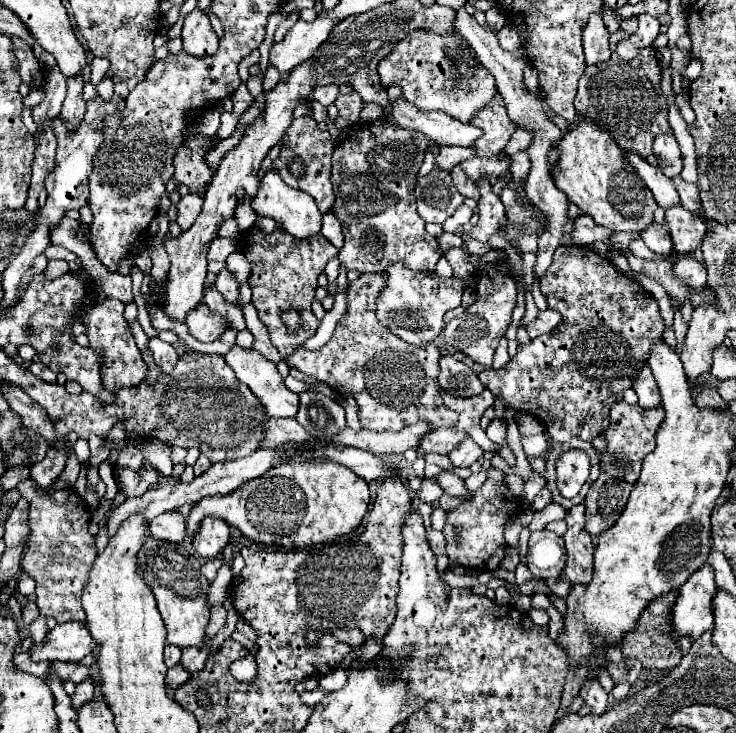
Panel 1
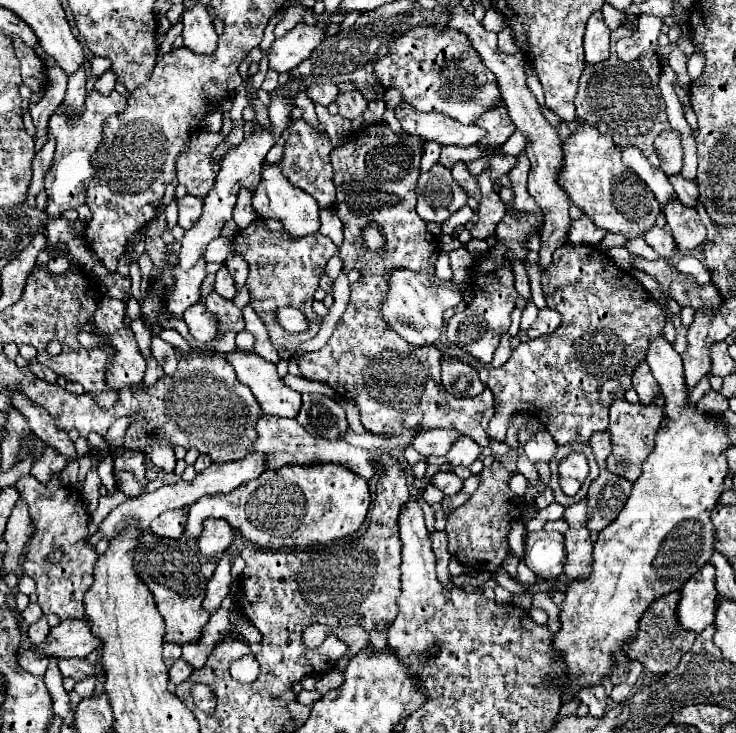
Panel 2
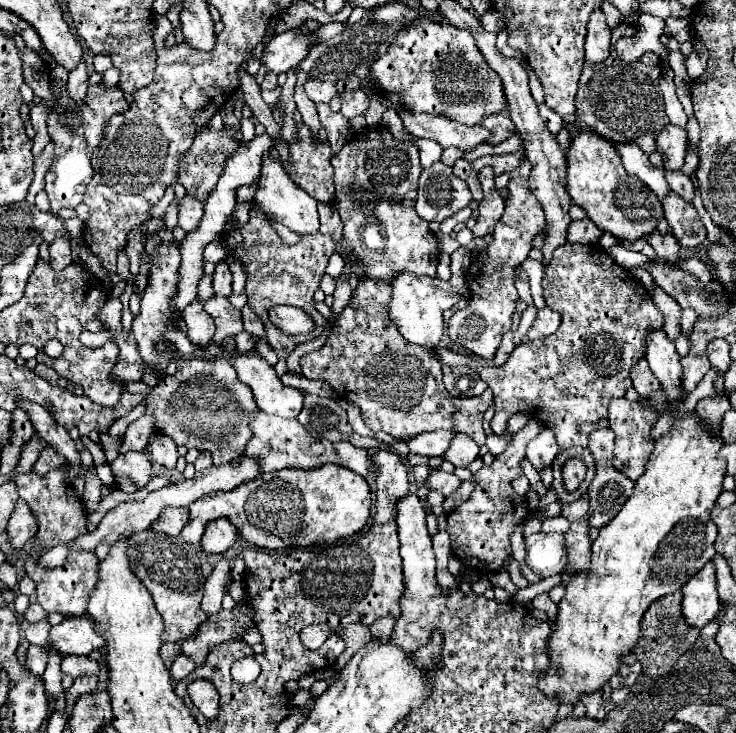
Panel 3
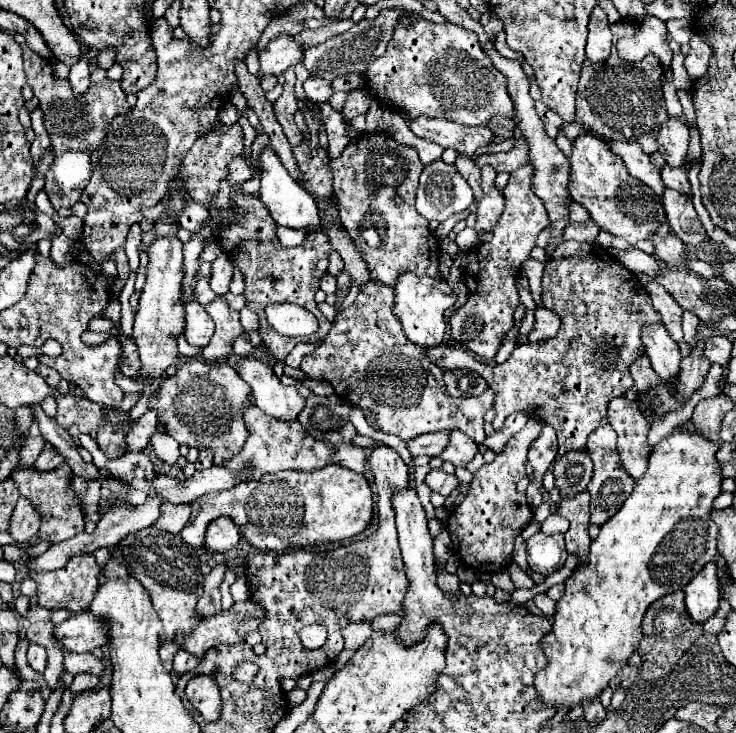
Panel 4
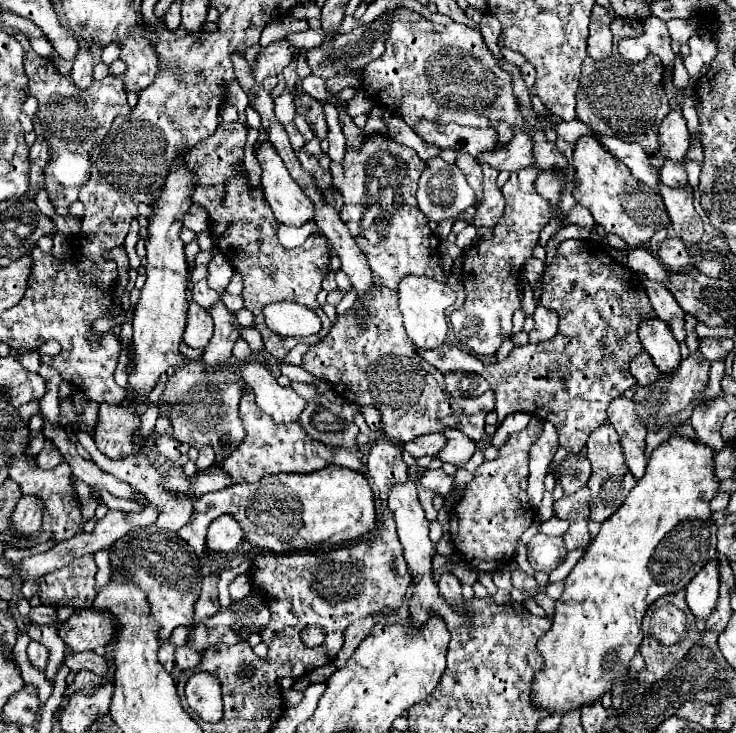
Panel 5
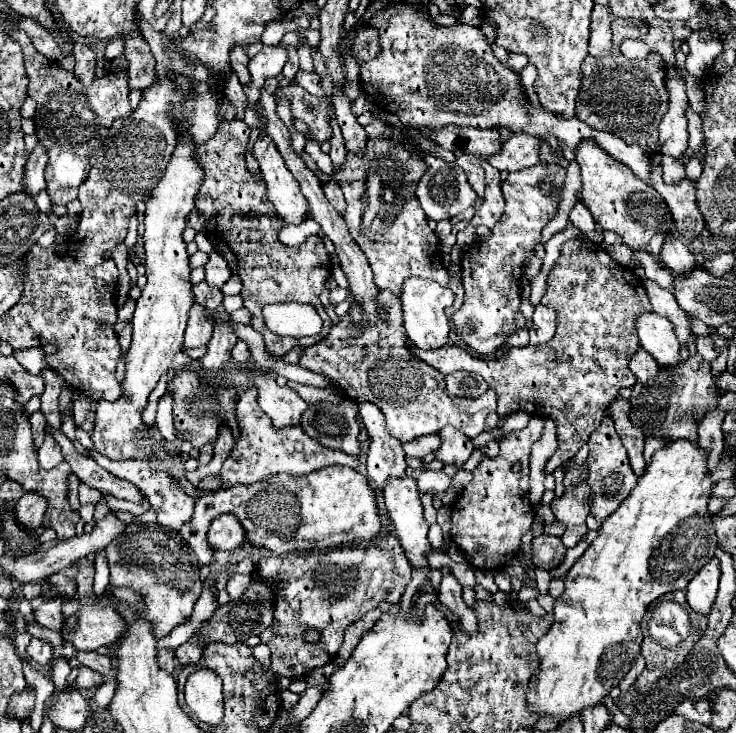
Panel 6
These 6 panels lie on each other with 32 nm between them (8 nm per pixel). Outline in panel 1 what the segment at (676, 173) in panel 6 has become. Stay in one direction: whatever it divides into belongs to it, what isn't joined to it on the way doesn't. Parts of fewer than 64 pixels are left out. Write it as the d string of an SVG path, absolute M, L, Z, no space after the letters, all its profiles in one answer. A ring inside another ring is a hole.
M680 176L672 178L672 182L676 184L676 190L680 194L680 200L682 200L682 206L694 214L700 214L700 196L698 196L698 188L696 184L690 184L690 182L684 182Z

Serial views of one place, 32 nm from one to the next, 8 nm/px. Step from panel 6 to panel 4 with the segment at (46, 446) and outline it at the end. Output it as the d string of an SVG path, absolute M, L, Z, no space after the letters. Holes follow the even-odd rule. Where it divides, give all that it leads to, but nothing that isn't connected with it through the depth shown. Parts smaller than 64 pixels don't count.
M46 444L34 466L36 466L36 470L54 470L62 462L64 462L64 458L56 452L56 448L52 448L52 444Z

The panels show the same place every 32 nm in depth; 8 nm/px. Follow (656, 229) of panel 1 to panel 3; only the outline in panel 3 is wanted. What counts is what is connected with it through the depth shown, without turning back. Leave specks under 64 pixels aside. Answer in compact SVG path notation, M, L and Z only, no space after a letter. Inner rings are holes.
M654 230L648 236L648 242L652 244L654 252L656 252L656 260L664 260L666 264L678 266L682 260L682 248L680 244L676 244L676 238L668 232L668 234L660 234L658 230Z

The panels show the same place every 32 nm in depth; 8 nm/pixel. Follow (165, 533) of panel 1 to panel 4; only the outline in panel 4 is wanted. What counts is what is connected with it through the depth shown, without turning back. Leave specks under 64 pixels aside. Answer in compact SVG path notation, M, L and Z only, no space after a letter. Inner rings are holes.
M160 504L160 516L154 522L158 530L178 534L190 520L190 504Z

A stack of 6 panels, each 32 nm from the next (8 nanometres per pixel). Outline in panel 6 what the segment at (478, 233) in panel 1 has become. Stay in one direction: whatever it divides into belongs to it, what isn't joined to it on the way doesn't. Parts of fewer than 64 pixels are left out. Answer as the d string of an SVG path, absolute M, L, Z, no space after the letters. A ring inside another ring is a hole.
M484 164L482 166L486 170L486 194L484 194L484 204L482 208L474 214L474 218L470 220L474 226L488 226L492 228L502 212L504 212L504 196L500 190L500 170Z

